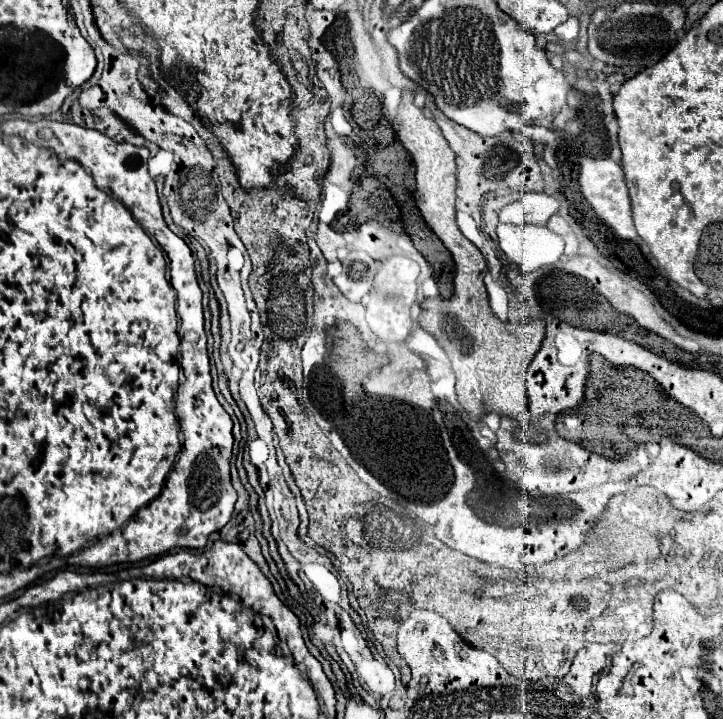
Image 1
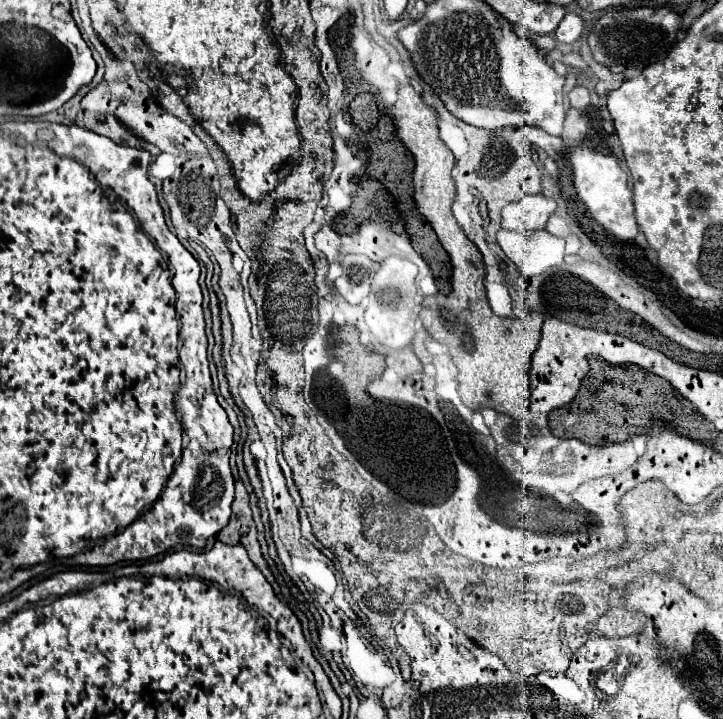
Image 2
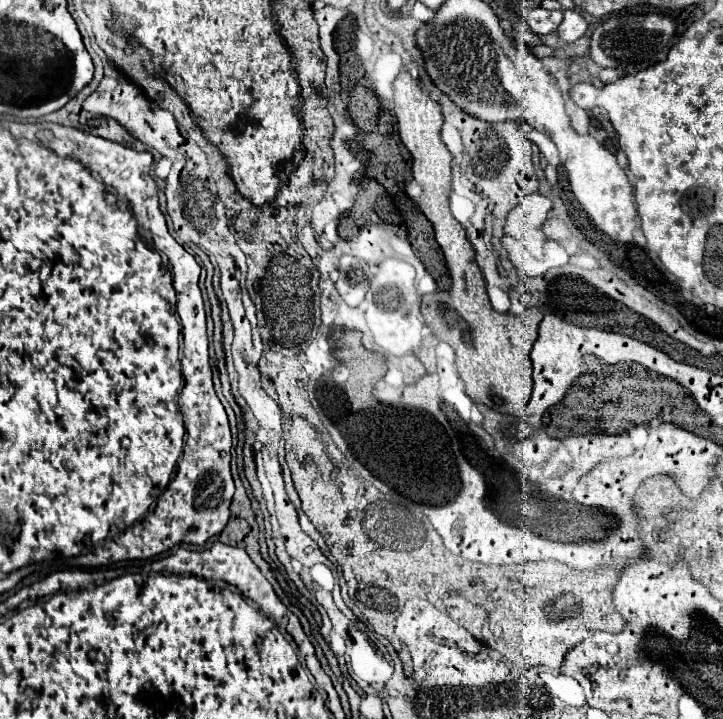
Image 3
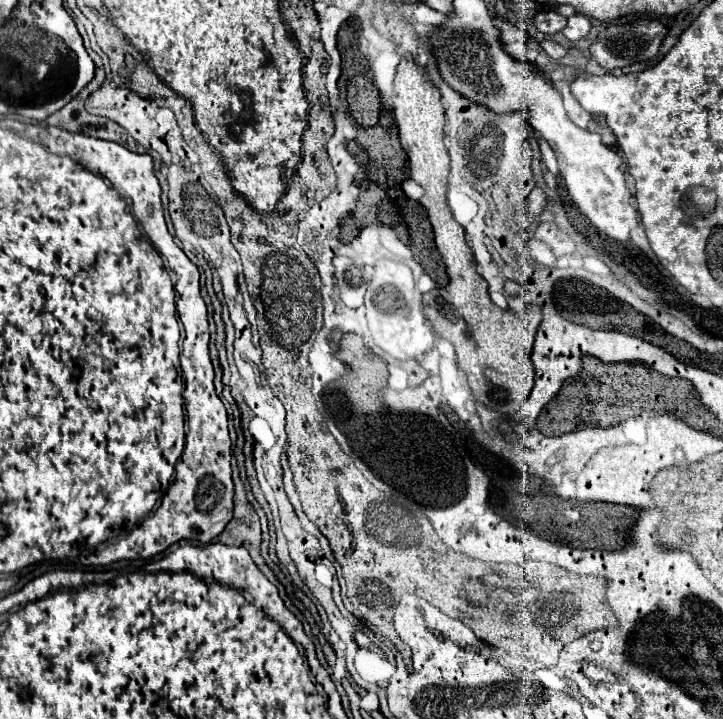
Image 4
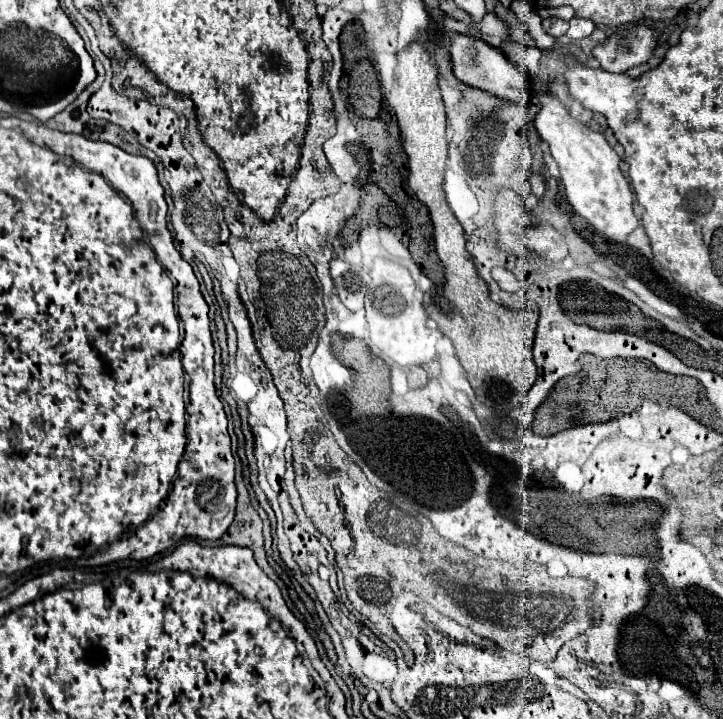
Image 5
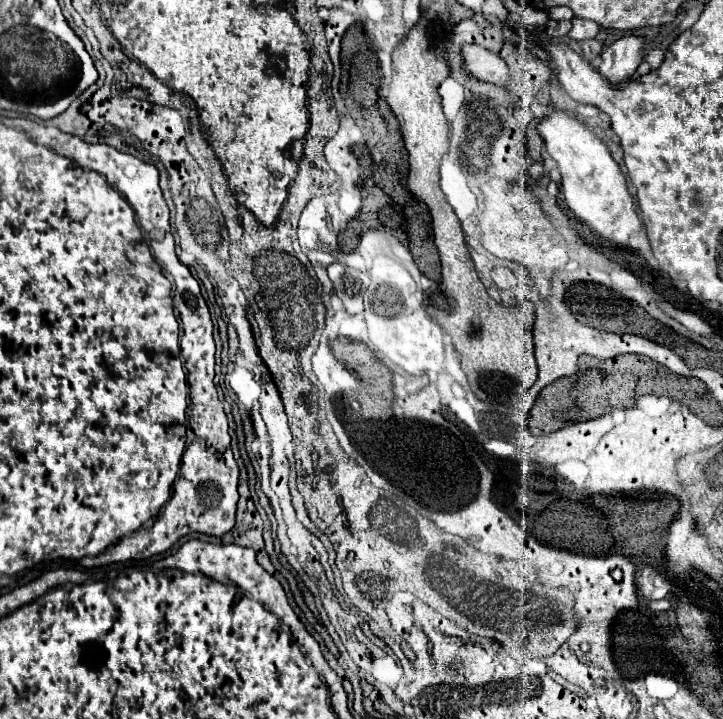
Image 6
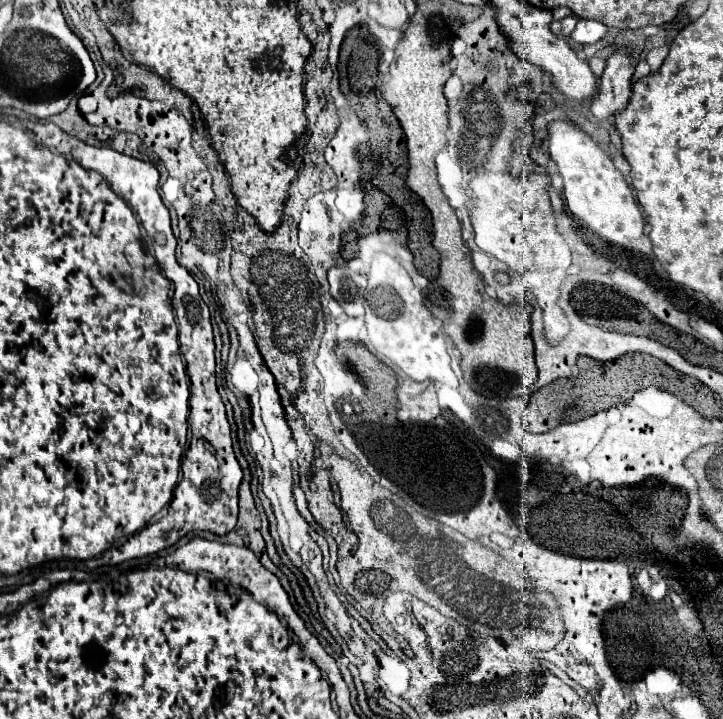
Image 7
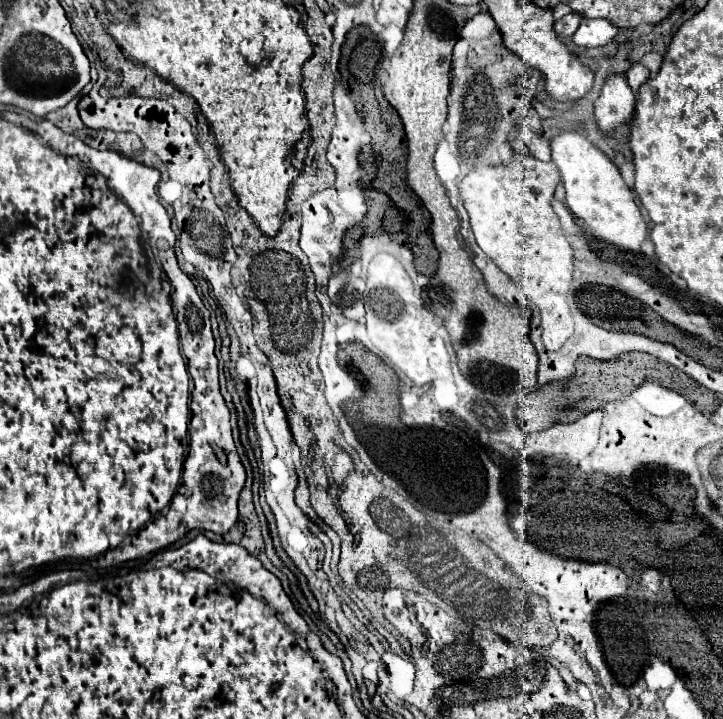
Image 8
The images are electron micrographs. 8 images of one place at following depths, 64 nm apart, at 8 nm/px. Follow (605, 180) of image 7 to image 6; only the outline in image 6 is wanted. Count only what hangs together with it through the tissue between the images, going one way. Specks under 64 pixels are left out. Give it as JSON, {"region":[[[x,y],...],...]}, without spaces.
{"region":[[[552,108],[542,118],[538,132],[548,148],[548,154],[560,168],[562,192],[568,208],[604,238],[616,244],[628,244],[628,236],[642,228],[642,220],[634,208],[634,198],[628,190],[626,176],[612,158],[606,142],[586,124],[558,108]]]}

